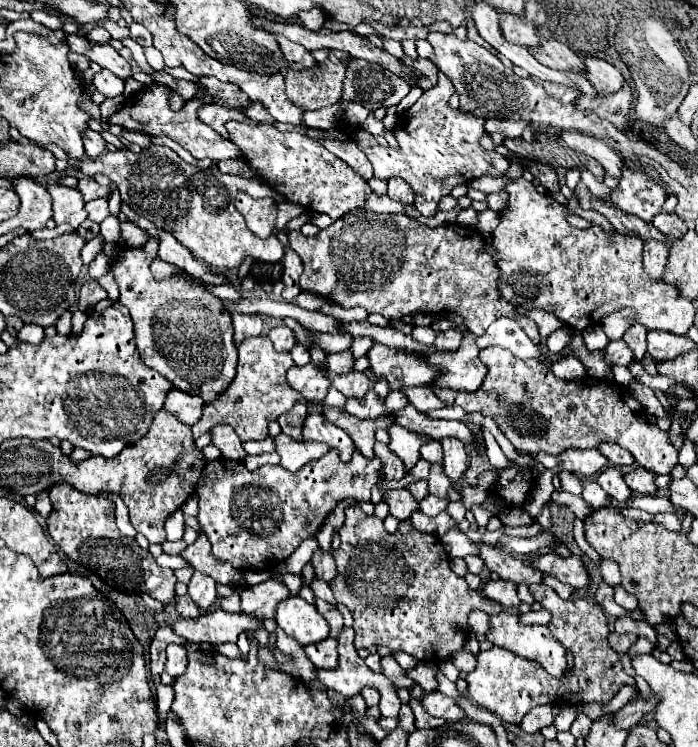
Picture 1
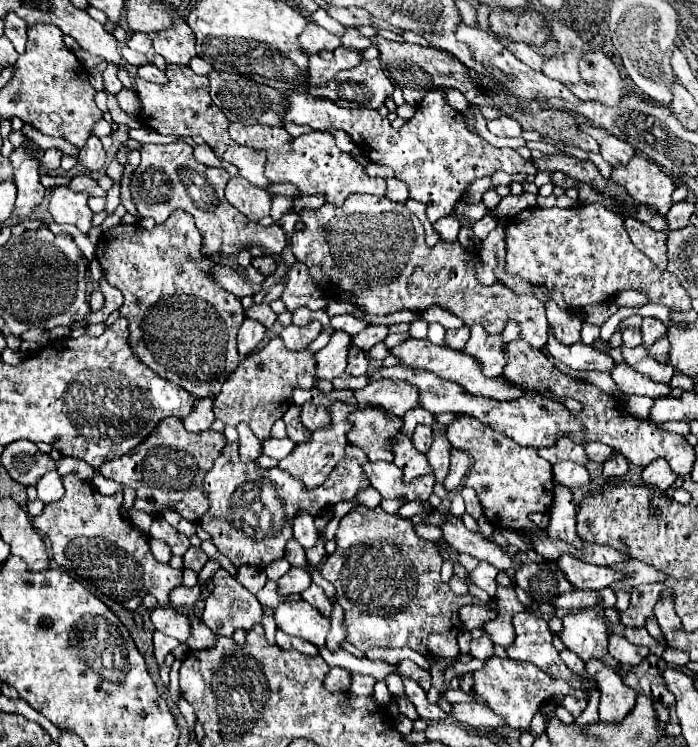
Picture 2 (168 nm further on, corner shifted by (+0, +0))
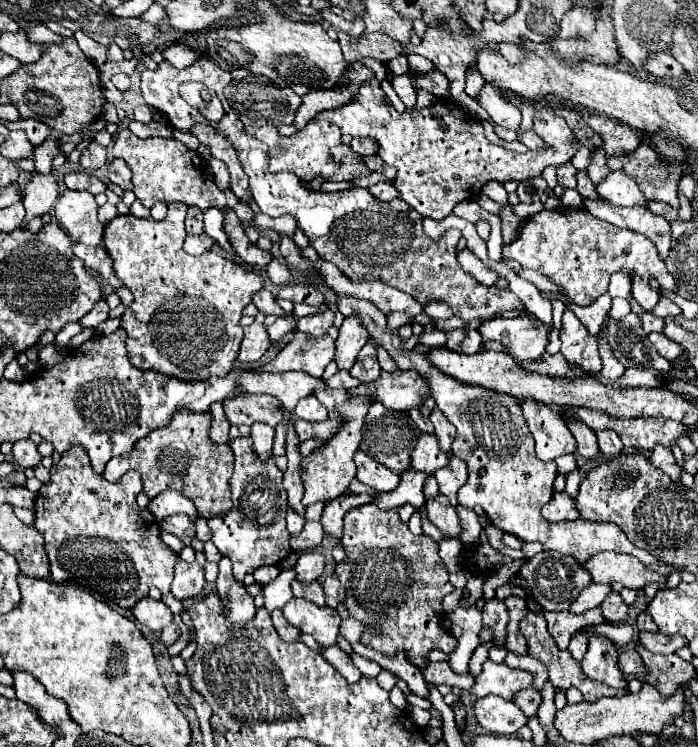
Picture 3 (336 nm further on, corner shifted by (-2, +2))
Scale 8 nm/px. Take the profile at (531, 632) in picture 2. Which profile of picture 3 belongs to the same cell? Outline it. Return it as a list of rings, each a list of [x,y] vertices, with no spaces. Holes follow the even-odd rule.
[[[529,610],[527,616],[519,622],[519,630],[521,630],[521,634],[523,634],[525,640],[527,640],[527,654],[533,656],[533,658],[537,658],[539,662],[543,662],[543,664],[547,666],[547,670],[549,670],[549,682],[551,682],[555,688],[565,688],[565,690],[571,688],[571,686],[573,686],[573,688],[579,688],[587,702],[597,702],[597,700],[601,700],[601,698],[605,698],[605,696],[623,696],[623,694],[627,692],[627,690],[617,690],[617,688],[611,688],[611,686],[605,686],[605,684],[601,684],[601,682],[597,682],[597,680],[587,678],[587,676],[583,674],[583,670],[581,670],[581,664],[575,662],[575,660],[569,656],[567,650],[559,650],[559,648],[557,648],[557,644],[553,642],[551,634],[547,632],[547,622],[545,622],[543,614]]]

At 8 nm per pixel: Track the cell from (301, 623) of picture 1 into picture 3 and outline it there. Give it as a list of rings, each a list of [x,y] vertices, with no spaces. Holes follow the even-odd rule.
[[[291,598],[283,606],[283,616],[289,624],[297,626],[301,632],[315,636],[321,646],[333,646],[337,642],[341,618],[337,610],[329,606],[317,606],[303,598]]]

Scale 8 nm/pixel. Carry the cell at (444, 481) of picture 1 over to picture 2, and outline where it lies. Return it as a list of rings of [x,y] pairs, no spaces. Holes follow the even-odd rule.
[[[435,422],[433,424],[433,444],[431,444],[431,450],[427,452],[427,460],[433,466],[433,476],[437,482],[443,482],[447,476],[449,452],[451,452],[451,444],[445,436],[445,426]]]

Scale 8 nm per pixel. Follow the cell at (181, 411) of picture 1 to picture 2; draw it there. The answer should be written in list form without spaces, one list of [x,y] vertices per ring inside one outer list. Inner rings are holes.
[[[201,398],[195,404],[195,410],[191,412],[191,416],[187,416],[183,420],[183,426],[189,432],[203,432],[203,430],[211,428],[213,420],[215,420],[215,416],[213,416],[213,398]]]

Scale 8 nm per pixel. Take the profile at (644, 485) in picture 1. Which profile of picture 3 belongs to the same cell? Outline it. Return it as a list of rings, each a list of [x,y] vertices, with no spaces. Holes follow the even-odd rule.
[[[655,446],[653,452],[651,452],[651,464],[653,464],[655,468],[659,468],[661,472],[665,472],[667,476],[671,476],[673,482],[679,482],[679,480],[681,480],[681,478],[679,478],[679,476],[681,476],[681,468],[677,466],[671,450],[667,450],[667,448],[663,448],[663,446]]]

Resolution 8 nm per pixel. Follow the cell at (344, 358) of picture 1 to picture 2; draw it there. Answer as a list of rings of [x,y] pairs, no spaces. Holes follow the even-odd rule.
[[[351,346],[349,350],[349,364],[347,364],[347,374],[349,376],[361,376],[361,374],[367,374],[367,368],[369,368],[369,356],[357,348],[357,346]]]

